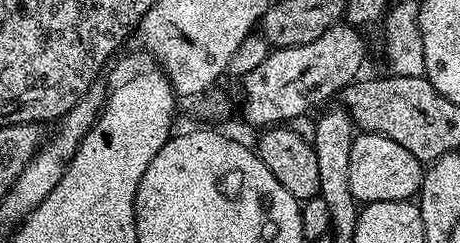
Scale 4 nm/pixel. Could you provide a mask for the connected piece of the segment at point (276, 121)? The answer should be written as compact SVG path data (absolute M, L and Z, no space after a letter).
M346 21L335 23L317 41L309 45L280 47L253 69L253 73L242 76L243 115L258 129L272 125L283 125L288 121L299 121L310 107L323 103L342 93L349 84L360 78L363 58L367 55L364 32Z

